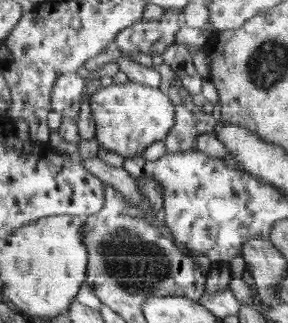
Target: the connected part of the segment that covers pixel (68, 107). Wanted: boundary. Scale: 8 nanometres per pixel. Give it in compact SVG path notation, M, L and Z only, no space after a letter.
M65 73L59 77L52 92L53 111L63 118L79 117L82 111L85 79L78 73Z

